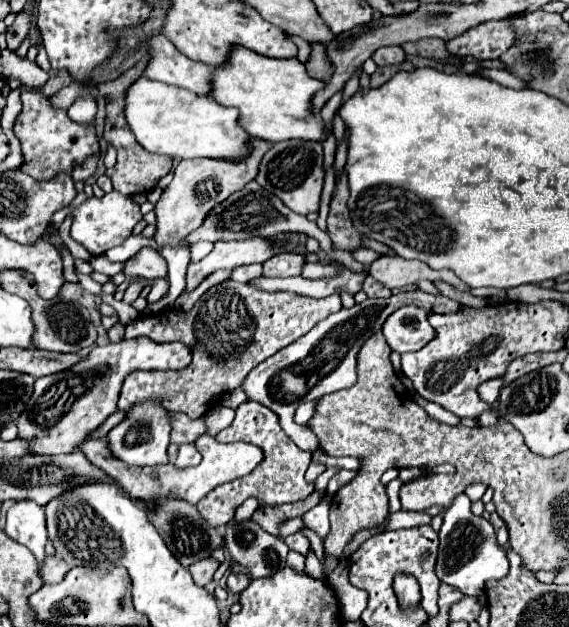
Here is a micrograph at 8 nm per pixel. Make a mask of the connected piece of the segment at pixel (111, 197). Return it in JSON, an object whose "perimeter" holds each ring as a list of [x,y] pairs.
{"perimeter":[[[117,191],[105,193],[101,199],[97,199],[97,197],[87,199],[87,201],[83,201],[83,205],[73,207],[69,215],[73,217],[71,237],[79,245],[83,245],[91,255],[103,255],[107,249],[121,245],[125,241],[125,237],[131,235],[133,227],[143,219],[143,213],[141,213],[139,205],[133,201],[133,197],[121,195]]]}

